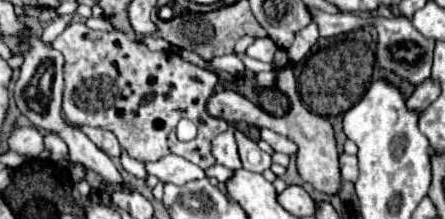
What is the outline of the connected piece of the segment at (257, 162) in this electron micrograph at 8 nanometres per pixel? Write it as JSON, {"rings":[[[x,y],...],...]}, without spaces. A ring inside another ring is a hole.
{"rings":[[[234,131],[236,143],[238,143],[238,151],[240,151],[240,159],[244,169],[248,171],[256,171],[256,173],[264,173],[266,169],[270,169],[272,165],[272,157],[268,153],[264,153],[252,139],[248,139],[242,131]]]}

